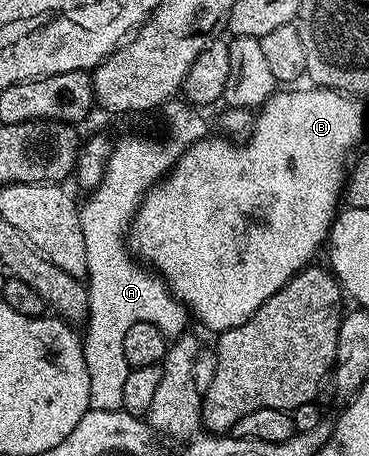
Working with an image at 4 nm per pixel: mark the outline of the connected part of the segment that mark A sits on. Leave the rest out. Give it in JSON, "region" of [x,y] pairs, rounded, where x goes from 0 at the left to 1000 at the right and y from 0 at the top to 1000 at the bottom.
{"region":[[[474,213],[447,228],[450,243],[450,307],[425,314],[417,305],[331,305],[306,316],[298,333],[298,349],[287,355],[282,388],[266,410],[241,421],[244,428],[217,454],[217,493],[228,511],[228,546],[238,555],[238,581],[233,583],[230,605],[238,610],[238,669],[244,689],[230,702],[228,741],[222,763],[228,765],[228,792],[238,800],[238,871],[252,897],[314,897],[331,899],[336,879],[336,833],[347,827],[352,803],[347,783],[336,783],[336,737],[347,721],[371,708],[409,708],[425,717],[458,719],[461,691],[493,700],[509,691],[509,675],[501,673],[461,640],[450,625],[450,614],[431,607],[404,583],[388,581],[358,557],[347,539],[347,509],[352,482],[374,463],[374,452],[385,447],[385,436],[396,421],[431,399],[455,377],[472,368],[488,342],[504,329],[561,303],[558,261],[539,237]]]}

